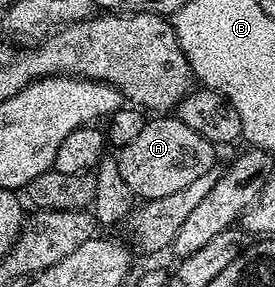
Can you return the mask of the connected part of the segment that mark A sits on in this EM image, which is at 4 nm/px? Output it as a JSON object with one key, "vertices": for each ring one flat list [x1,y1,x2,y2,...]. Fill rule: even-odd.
{"vertices":[[169,114,146,119,143,130,127,146,119,150,117,165,119,174,123,174,127,186,131,186,134,197,142,201,155,198,167,198,183,186,191,186,195,178,203,178,210,172,217,161,218,149,203,134,195,134,191,126]]}

